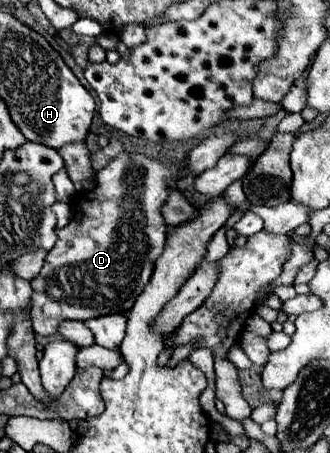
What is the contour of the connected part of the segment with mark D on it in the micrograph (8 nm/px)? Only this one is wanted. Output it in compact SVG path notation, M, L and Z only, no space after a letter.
M119 153L105 169L97 173L97 187L87 195L75 199L75 217L73 221L57 229L57 243L47 253L45 263L39 275L31 281L33 287L33 331L37 335L53 335L63 319L87 321L101 315L125 313L133 307L133 301L139 297L143 287L153 275L155 259L163 253L167 239L167 225L161 217L161 207L169 195L167 179L171 173L177 177L181 165L171 167L161 161L149 159L141 153Z

